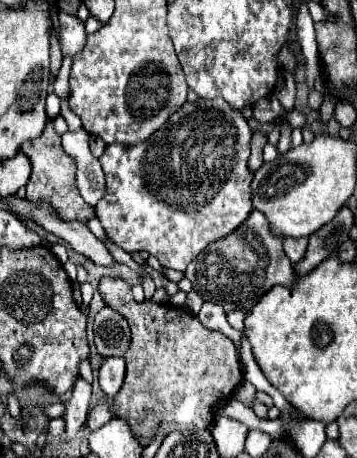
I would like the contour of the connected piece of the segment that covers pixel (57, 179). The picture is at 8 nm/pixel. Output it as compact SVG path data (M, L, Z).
M48 125L48 129L44 129L44 133L36 141L28 141L22 153L32 163L32 175L26 185L26 201L30 201L32 205L50 203L56 215L64 221L80 221L86 225L92 217L96 217L94 207L88 205L76 189L76 161L64 153L60 145L60 135L56 135L54 125Z

